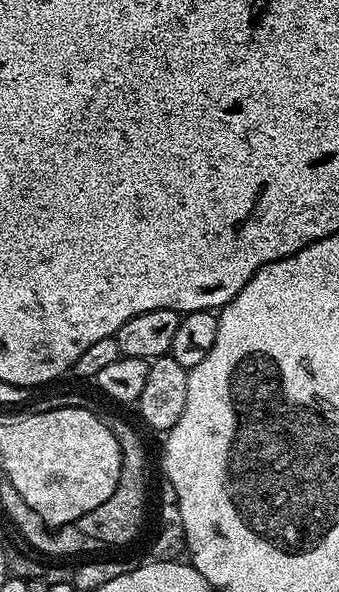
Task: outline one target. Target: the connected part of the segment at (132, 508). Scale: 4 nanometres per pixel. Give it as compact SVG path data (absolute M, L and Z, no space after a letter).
M120 416L107 417L108 429L120 447L122 454L122 470L118 478L118 486L102 506L90 510L90 514L82 514L79 520L83 533L98 538L105 546L112 544L128 544L140 532L144 524L144 507L148 504L148 452L144 449L144 440Z

